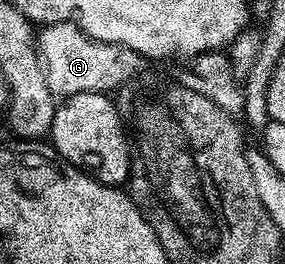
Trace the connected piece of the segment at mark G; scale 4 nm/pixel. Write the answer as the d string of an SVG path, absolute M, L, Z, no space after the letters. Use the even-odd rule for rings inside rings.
M59 22L54 26L44 26L41 31L38 34L38 53L48 75L50 92L60 100L86 92L119 91L120 87L135 79L133 77L144 64L143 57L132 49L96 41L78 29L75 22Z

